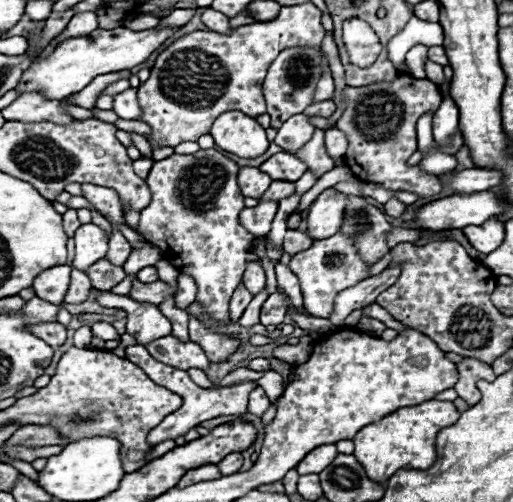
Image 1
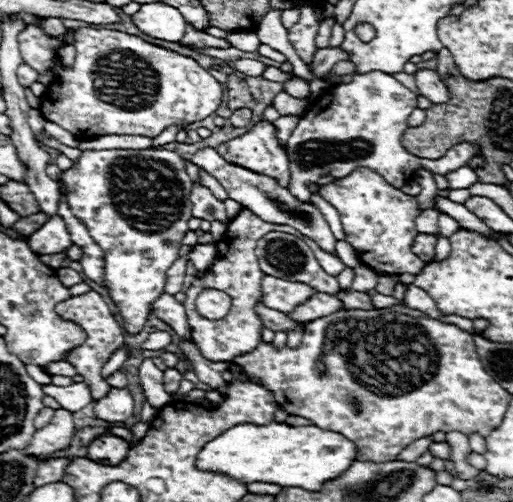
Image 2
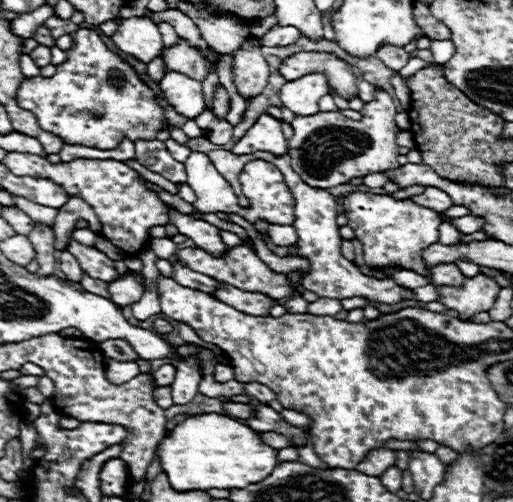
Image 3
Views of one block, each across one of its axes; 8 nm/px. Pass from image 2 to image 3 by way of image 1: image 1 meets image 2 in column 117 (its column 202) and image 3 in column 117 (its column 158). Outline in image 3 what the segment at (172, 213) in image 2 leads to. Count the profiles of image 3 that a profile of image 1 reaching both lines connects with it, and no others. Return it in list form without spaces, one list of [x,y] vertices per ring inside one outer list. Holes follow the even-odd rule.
[[[10,152],[2,164],[8,164],[16,176],[34,176],[34,178],[48,178],[56,182],[68,198],[82,198],[86,204],[92,206],[100,224],[102,236],[110,240],[118,250],[126,252],[128,258],[136,256],[140,250],[146,248],[150,240],[152,226],[166,226],[168,224],[168,206],[160,200],[158,192],[148,190],[142,184],[142,176],[118,160],[86,160],[76,158],[72,162],[50,164],[46,158],[36,154],[22,154]]]

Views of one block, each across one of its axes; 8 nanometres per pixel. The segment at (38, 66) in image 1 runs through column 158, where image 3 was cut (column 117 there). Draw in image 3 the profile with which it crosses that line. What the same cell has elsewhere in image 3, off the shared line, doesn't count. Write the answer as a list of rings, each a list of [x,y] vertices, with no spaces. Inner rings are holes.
[[[146,16],[122,20],[118,30],[112,34],[112,40],[120,50],[136,56],[142,62],[150,62],[162,52],[162,34]]]

